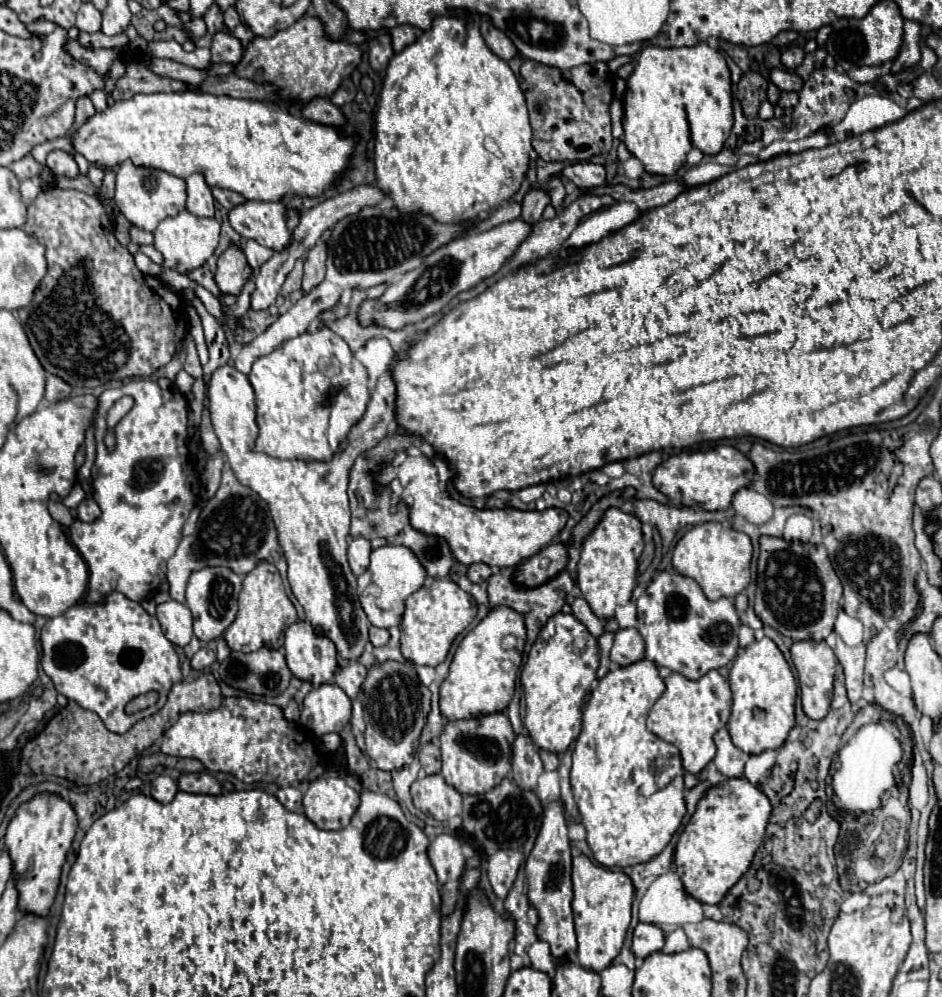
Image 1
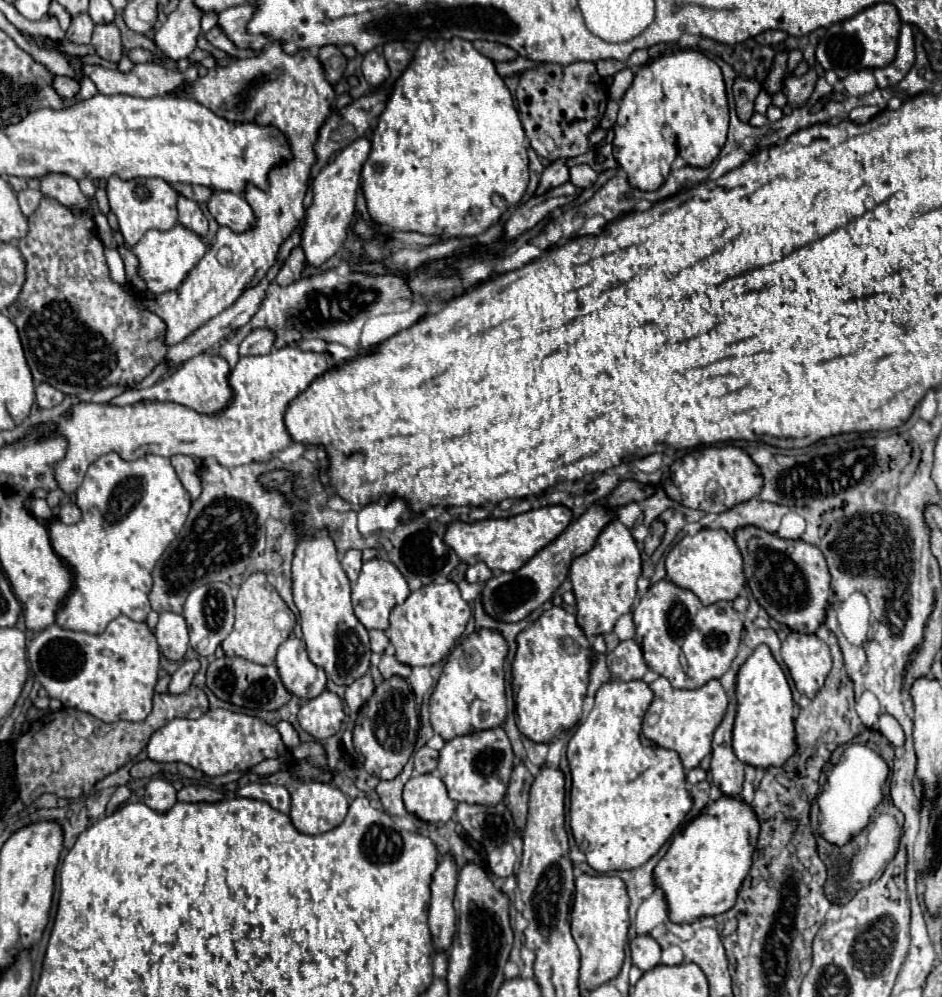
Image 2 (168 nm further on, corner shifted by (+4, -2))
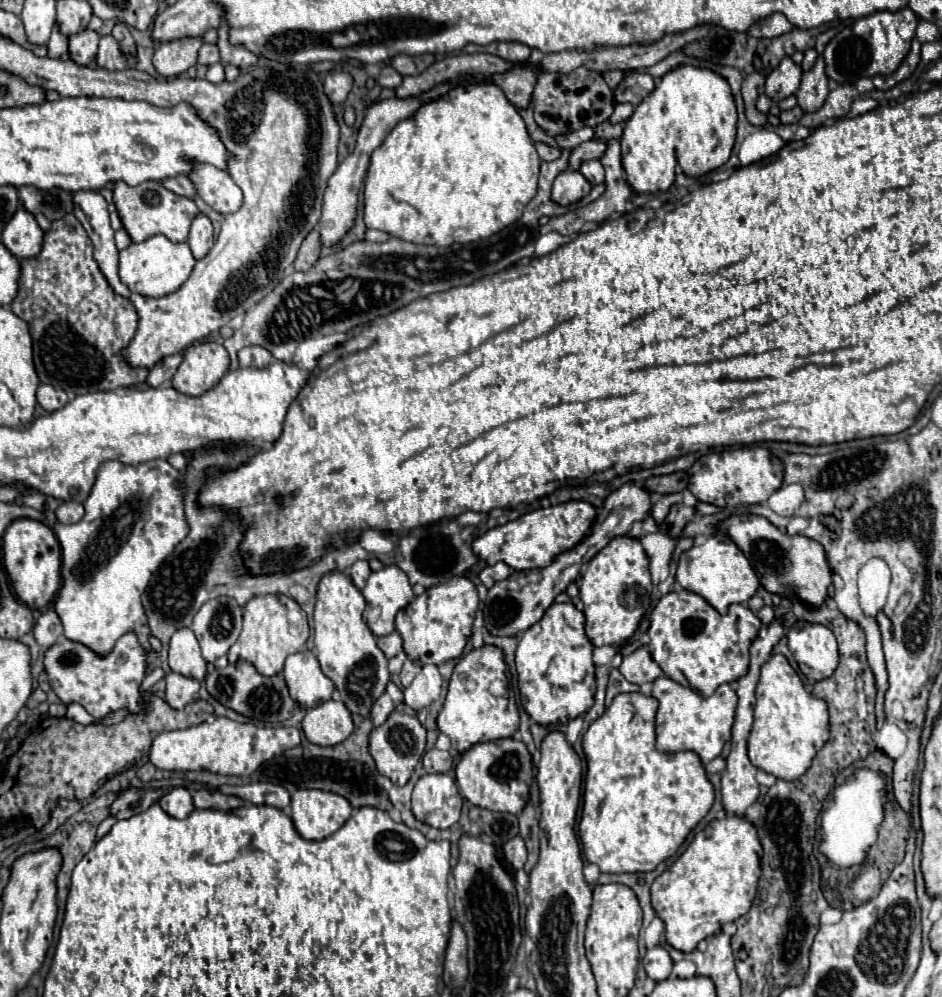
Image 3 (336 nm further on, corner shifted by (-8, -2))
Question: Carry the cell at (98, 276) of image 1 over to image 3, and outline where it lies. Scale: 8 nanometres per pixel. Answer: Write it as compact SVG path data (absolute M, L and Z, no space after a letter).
M65 215L63 219L53 221L51 229L45 231L41 253L29 259L21 259L19 285L19 295L11 303L11 309L29 325L33 337L33 361L41 383L51 383L53 387L67 391L69 397L145 383L149 369L129 367L129 363L123 359L123 349L135 337L139 315L133 303L121 295L115 295L107 279L103 279L103 273L99 271L99 265L93 257L91 239L75 215Z

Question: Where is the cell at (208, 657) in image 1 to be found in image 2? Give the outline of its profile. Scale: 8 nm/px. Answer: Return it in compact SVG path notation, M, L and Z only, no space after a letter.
M193 659L193 661L183 661L183 665L171 675L171 681L169 681L169 687L167 691L171 695L179 695L179 693L185 693L193 681L193 675L199 671L199 661Z

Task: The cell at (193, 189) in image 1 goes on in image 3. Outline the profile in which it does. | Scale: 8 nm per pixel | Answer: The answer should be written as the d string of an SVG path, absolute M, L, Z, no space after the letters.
M199 213L193 223L191 223L191 231L189 231L189 239L187 239L195 259L205 257L205 253L213 247L215 237L213 237L213 225L211 219L203 213Z

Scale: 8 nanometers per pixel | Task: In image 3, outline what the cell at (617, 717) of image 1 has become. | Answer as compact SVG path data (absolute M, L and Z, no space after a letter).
M619 693L611 705L605 709L605 713L591 723L583 737L583 753L587 757L587 777L585 777L585 793L583 793L583 813L579 823L579 837L583 841L583 853L587 861L599 865L603 873L641 873L641 871L653 871L661 861L671 857L681 843L687 839L689 831L707 815L707 811L713 805L713 785L707 779L707 773L699 761L699 757L693 751L681 751L681 753L661 753L655 749L655 713L657 713L659 701L651 695L643 693Z

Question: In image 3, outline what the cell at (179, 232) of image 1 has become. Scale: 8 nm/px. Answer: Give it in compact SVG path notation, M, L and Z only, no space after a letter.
M153 235L143 243L131 243L127 249L123 249L119 253L119 277L133 293L141 293L141 295L149 295L149 297L163 297L163 295L177 291L189 279L195 263L197 263L197 259L191 255L191 249L187 243L173 243L165 235Z

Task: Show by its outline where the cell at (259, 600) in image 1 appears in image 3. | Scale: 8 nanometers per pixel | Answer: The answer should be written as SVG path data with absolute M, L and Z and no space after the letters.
M257 595L249 603L245 603L243 631L237 643L229 649L227 657L229 657L229 663L235 663L237 659L249 661L257 667L261 675L271 677L283 671L283 663L287 655L297 653L305 647L307 637L309 637L307 615L295 599L287 595Z

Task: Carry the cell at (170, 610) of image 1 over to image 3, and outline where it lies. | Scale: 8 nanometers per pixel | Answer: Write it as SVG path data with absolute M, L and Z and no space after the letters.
M181 627L169 641L169 667L175 673L203 681L207 675L207 661L201 657L195 633L189 627Z

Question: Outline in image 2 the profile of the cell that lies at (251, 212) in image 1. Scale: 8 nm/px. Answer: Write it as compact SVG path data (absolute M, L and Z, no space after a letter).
M213 191L207 207L219 225L227 225L233 231L245 231L247 227L251 227L251 223L255 223L251 207L247 207L247 201L239 193Z

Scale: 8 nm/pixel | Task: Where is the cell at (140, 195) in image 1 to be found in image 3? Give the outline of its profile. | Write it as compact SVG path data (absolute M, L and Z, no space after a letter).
M117 181L113 189L113 201L117 205L125 231L135 243L145 241L147 237L157 234L163 234L175 243L185 242L188 239L189 225L193 217L199 213L197 205L191 199L179 197L173 191L167 191L159 181L145 181L137 187Z

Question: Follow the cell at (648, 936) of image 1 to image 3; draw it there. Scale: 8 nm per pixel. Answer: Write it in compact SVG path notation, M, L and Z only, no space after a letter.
M657 945L653 949L647 949L647 955L643 957L643 967L653 981L663 981L671 975L673 961L671 955L661 945Z

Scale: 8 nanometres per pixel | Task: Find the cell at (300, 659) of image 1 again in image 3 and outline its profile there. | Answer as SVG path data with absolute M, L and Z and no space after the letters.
M309 649L287 657L283 677L291 697L303 707L315 707L331 699L335 691L335 683L323 675L317 657Z

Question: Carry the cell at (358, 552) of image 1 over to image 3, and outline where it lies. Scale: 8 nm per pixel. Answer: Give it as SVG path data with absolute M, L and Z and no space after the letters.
M365 559L355 561L355 563L349 567L349 575L351 575L353 583L355 583L359 589L365 587L365 581L367 581L369 573L371 573L371 567L369 567L369 563L367 563Z

